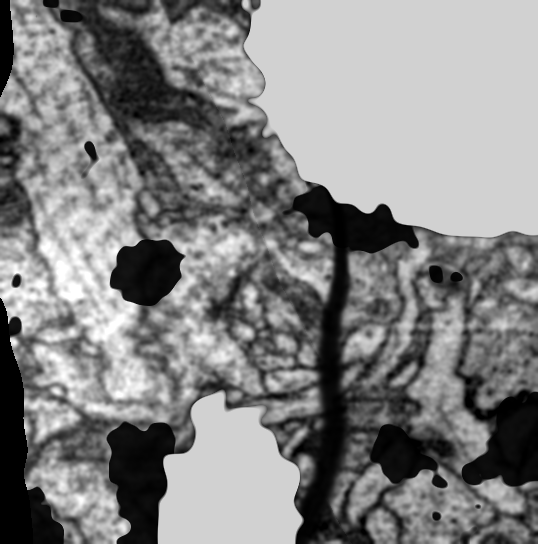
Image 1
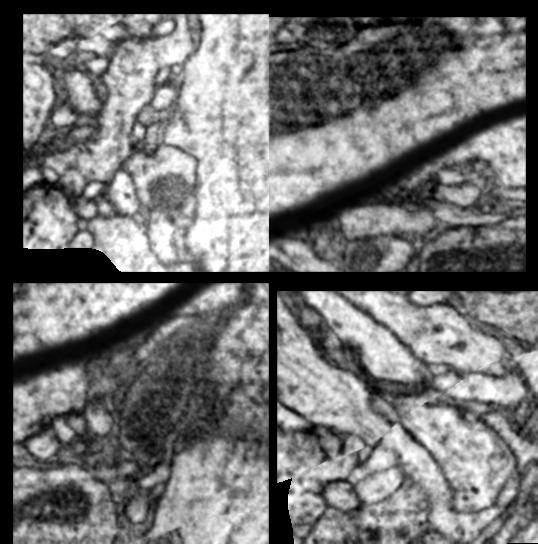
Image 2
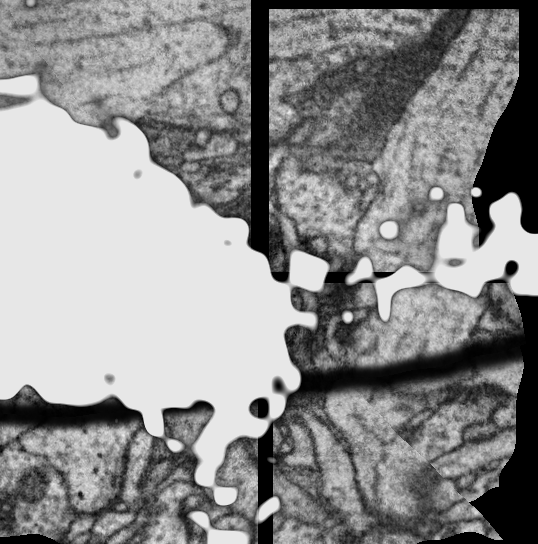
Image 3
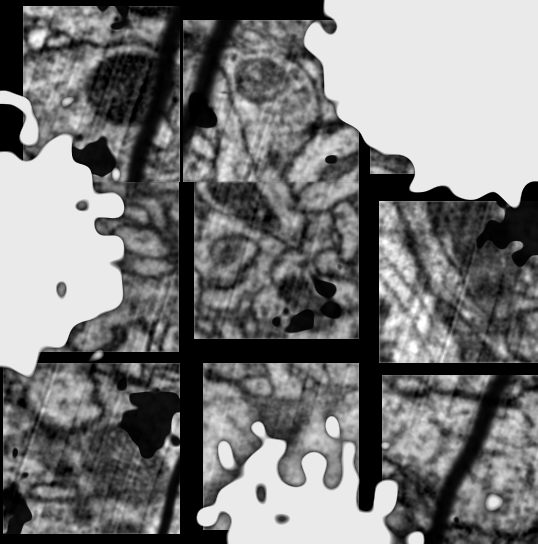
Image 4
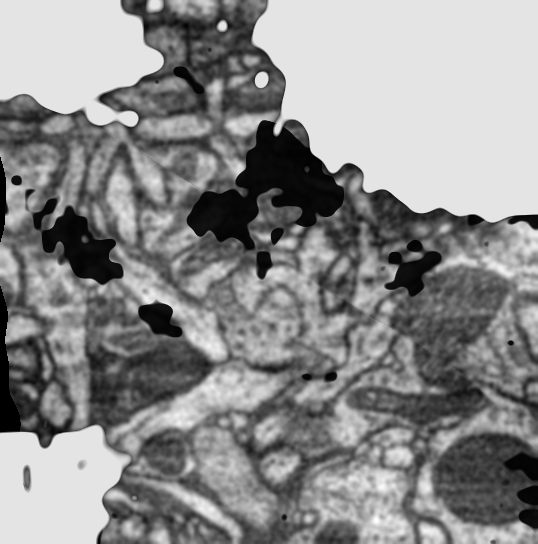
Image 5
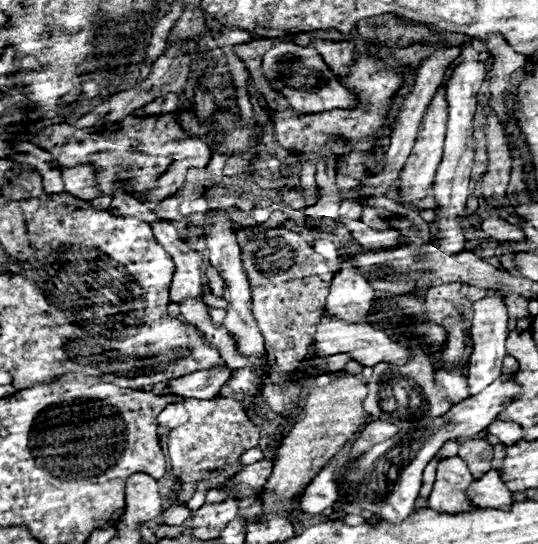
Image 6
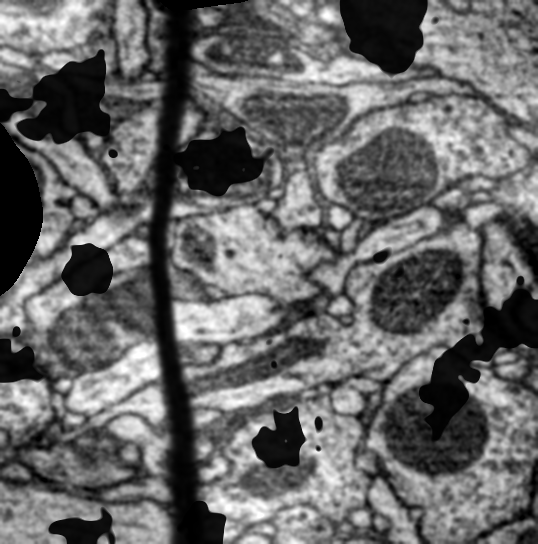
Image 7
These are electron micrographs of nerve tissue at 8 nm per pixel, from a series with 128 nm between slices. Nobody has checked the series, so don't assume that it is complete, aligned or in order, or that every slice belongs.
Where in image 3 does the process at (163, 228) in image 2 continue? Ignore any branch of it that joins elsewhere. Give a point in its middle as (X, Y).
(303, 456)

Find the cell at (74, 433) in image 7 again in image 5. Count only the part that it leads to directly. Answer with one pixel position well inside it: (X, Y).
(168, 457)

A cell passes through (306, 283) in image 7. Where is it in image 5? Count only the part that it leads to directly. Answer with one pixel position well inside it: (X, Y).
(327, 333)

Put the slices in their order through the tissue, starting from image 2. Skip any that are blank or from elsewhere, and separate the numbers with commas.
2, 3, 1, 4, 6, 5, 7

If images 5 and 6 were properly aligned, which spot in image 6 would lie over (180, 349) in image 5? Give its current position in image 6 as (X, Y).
(381, 290)

